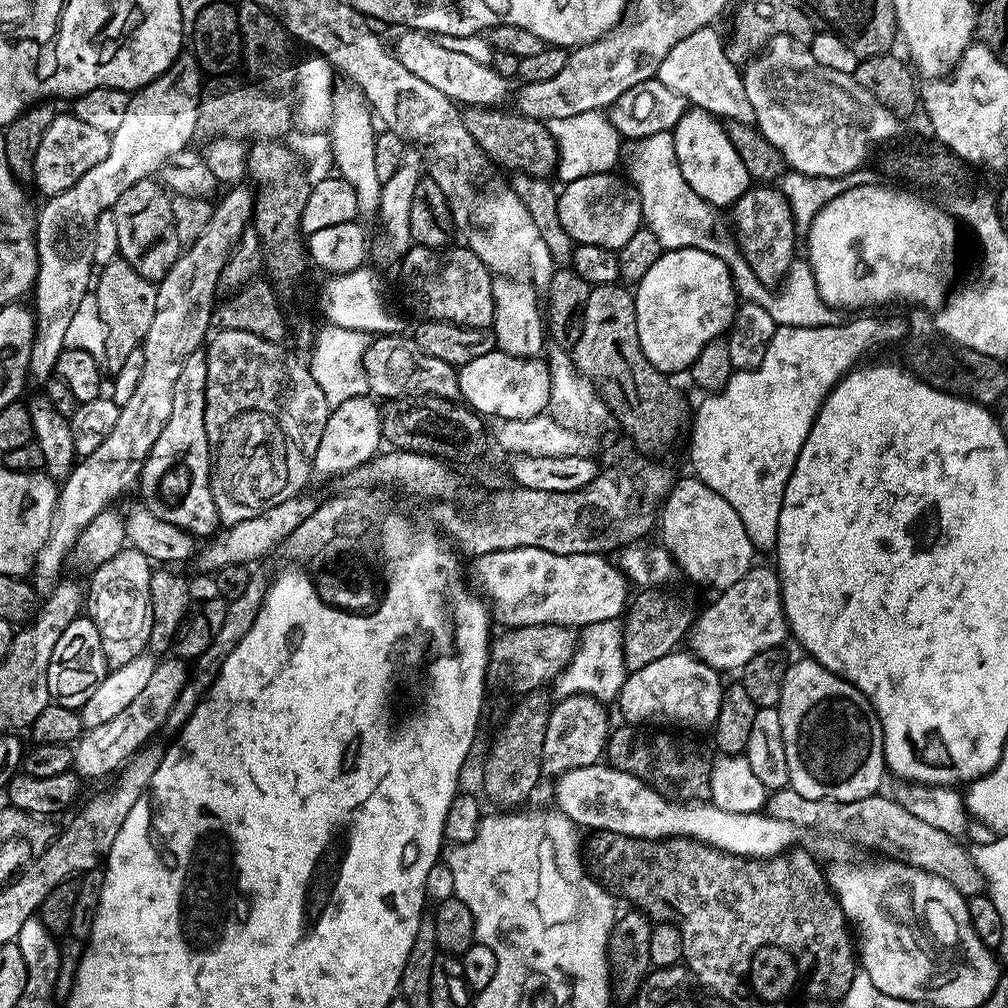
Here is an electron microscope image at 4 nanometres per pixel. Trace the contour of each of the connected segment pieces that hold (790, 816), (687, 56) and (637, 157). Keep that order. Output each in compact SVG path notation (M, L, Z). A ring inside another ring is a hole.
M787 787L769 795L766 812L782 822L790 822L797 830L813 828L814 831L825 832L828 836L849 836L860 844L896 848L906 854L907 863L950 882L950 886L954 886L954 890L958 890L958 894L966 898L979 896L985 891L982 871L974 864L969 849L960 845L961 841L957 837L922 822L922 818L914 818L910 810L902 810L902 806L898 806L898 802L892 799L891 795L877 794L862 798L858 802L811 800L802 798L802 794Z
M712 26L699 28L680 39L663 58L656 78L675 93L682 94L689 105L701 108L721 121L755 124L754 106L750 106L750 98L746 98L744 77L739 67L728 60L724 40L716 30Z
M671 132L650 134L646 138L635 141L631 147L633 148L629 152L627 149L626 152L629 172L627 175L630 177L632 187L640 195L640 205L644 215L643 227L649 228L658 237L661 249L701 248L724 260L732 275L737 297L741 301L749 300L762 306L762 310L766 310L766 314L770 314L770 318L774 318L774 322L779 327L817 328L841 323L841 309L832 308L826 302L822 302L822 294L818 294L818 282L814 282L814 274L810 270L807 259L793 260L782 283L773 290L756 277L754 270L746 262L744 253L731 239L728 241L720 236L712 236L713 209L702 198L698 198L698 194L690 190L690 182L682 178Z

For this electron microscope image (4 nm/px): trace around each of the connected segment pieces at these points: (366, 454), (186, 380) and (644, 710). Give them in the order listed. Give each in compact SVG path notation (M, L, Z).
M367 395L347 399L329 411L326 428L315 451L313 475L317 479L357 471L381 451L384 439L381 434L380 409L377 401Z
M197 350L186 358L186 362L182 362L182 370L174 381L174 402L170 406L170 418L166 426L162 426L162 434L158 434L158 442L154 442L150 454L145 458L138 481L138 488L148 492L147 507L158 518L197 538L211 537L221 527L210 486L212 458L208 454L204 425L207 361L207 351Z
M677 650L666 654L662 658L658 658L658 662L650 662L650 666L642 666L641 669L634 669L627 673L624 685L620 690L618 697L618 705L620 704L620 712L625 716L627 723L632 726L667 726L672 730L684 730L680 728L705 728L705 730L711 729L715 725L718 718L718 706L722 704L722 694L725 690L725 685L720 684L722 680L721 673L717 672L715 668L712 668L706 662L702 662L699 656L692 655L688 650Z

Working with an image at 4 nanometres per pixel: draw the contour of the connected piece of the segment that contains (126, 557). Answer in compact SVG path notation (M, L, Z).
M125 546L110 562L102 562L91 573L92 581L86 584L86 615L98 626L109 669L126 666L130 658L145 655L152 625L150 578L153 571L153 561L146 554Z

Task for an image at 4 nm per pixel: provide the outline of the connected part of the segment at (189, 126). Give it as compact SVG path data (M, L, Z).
M181 54L176 61L162 73L154 82L145 88L133 91L128 98L126 115L118 130L111 132L110 154L94 166L94 170L86 170L74 186L70 186L62 194L47 197L44 205L39 205L36 219L36 253L40 256L40 265L36 275L34 297L34 315L36 317L36 338L30 350L28 375L40 386L53 379L58 354L62 354L66 342L66 330L70 330L70 318L74 318L74 310L78 310L78 302L89 295L90 285L94 280L94 265L92 262L92 229L96 226L96 219L111 210L114 202L122 198L122 190L130 190L134 182L149 179L167 163L167 160L178 152L185 151L197 135L198 106L200 105L200 90L202 87L202 69L196 63L196 57L191 54Z

